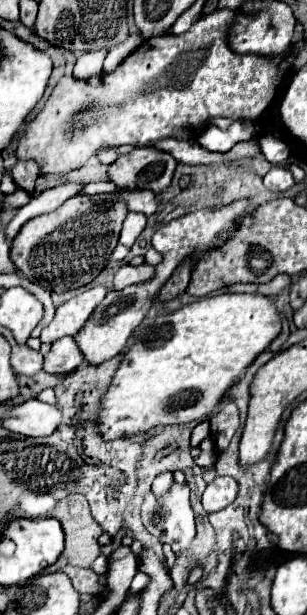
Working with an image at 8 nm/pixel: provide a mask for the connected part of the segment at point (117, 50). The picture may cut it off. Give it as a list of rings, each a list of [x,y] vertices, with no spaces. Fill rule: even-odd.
[[[131,35],[131,37],[127,37],[123,43],[109,47],[109,49],[107,49],[107,57],[105,57],[105,61],[103,61],[103,71],[105,71],[105,73],[111,73],[111,71],[113,71],[117,65],[121,65],[121,61],[123,61],[129,53],[133,53],[133,49],[137,49],[143,41],[145,41],[145,39],[143,39],[141,35]]]

